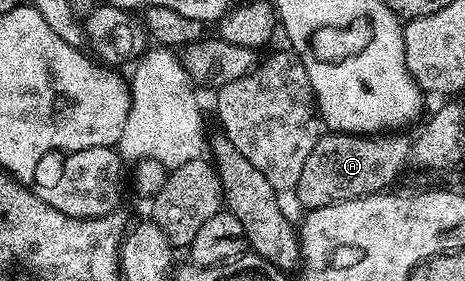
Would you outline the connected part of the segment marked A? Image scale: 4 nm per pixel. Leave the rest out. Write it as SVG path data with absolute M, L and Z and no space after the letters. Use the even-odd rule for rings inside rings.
M404 132L367 134L321 133L318 144L302 164L302 176L294 187L305 211L326 208L367 194L387 191L410 162L410 138Z

